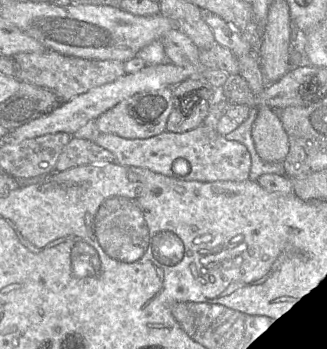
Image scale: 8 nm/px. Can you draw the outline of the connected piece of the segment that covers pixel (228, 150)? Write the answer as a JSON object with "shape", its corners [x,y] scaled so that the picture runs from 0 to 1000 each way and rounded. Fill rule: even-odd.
{"shape":[[[615,358],[563,381],[502,375],[450,398],[385,398],[352,384],[306,384],[291,410],[343,436],[352,467],[376,476],[446,481],[474,496],[532,507],[532,467],[550,456],[581,473],[578,496],[560,510],[572,519],[661,521],[761,516],[768,447],[734,407],[697,404],[639,364]]]}

